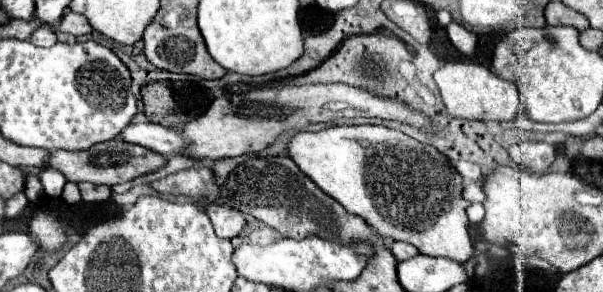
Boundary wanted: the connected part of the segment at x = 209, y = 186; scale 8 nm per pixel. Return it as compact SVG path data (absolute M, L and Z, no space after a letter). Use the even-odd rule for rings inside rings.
M198 165L198 167L188 167L178 173L172 173L160 181L150 183L158 193L170 193L170 195L188 195L194 197L202 209L208 203L220 201L220 189L214 183L214 175L210 167ZM206 197L206 199L200 199Z

